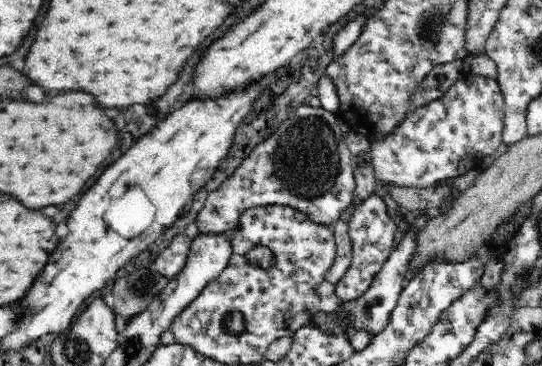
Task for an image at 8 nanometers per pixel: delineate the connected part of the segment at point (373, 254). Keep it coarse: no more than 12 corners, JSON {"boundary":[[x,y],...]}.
{"boundary":[[375,191],[347,222],[352,259],[334,296],[359,298],[396,248]]}

